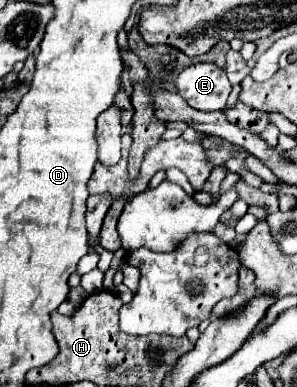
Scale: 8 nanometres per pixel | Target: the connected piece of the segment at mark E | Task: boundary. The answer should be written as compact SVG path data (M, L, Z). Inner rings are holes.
M196 63L186 67L176 77L178 95L200 111L226 109L226 99L232 91L232 85L226 77L226 71L214 63Z

